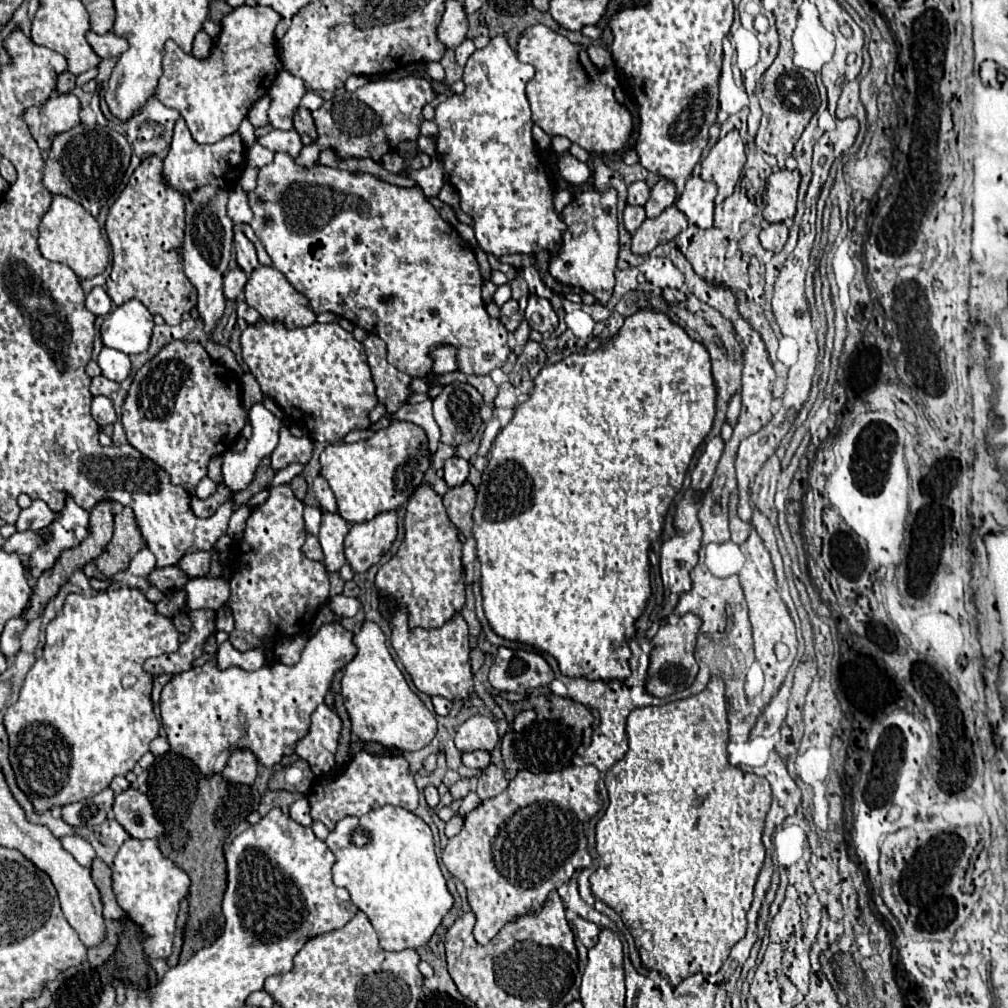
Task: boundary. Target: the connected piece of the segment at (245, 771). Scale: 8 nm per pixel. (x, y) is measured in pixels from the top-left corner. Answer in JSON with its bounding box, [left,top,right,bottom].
[221,750,257,786]

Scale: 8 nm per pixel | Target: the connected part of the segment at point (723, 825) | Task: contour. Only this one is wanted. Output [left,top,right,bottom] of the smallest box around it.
[591,676,771,986]

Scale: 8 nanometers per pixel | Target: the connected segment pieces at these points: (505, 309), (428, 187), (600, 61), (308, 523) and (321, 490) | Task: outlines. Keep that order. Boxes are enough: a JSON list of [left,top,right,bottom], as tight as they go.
[[499,300,523,332],[405,156,443,198],[589,46,611,68],[305,506,321,536],[313,474,337,512]]

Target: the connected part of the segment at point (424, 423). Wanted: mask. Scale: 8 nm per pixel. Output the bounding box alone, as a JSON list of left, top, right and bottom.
[371,400,439,454]

